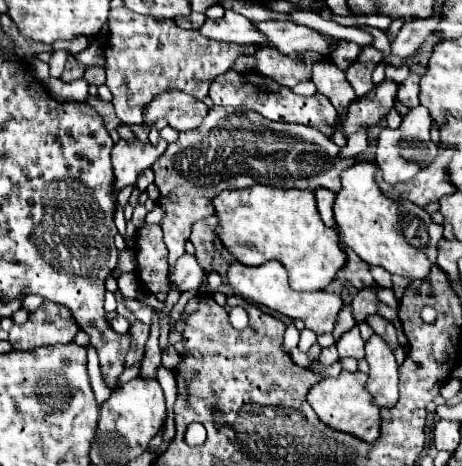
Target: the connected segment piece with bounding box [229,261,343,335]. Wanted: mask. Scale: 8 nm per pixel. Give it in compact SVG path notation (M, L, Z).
M267 261L259 267L245 267L241 263L233 263L229 267L229 285L233 287L235 295L257 303L257 305L265 305L271 311L277 311L281 315L287 315L291 319L301 319L305 323L307 329L319 333L331 333L337 321L339 311L343 309L343 299L335 293L327 293L327 291L307 291L307 293L299 293L289 289L287 285L287 271L283 269L283 265L279 265L279 261Z

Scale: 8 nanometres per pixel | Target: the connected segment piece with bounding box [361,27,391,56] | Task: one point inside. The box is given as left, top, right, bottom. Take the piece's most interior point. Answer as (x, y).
(381, 42)

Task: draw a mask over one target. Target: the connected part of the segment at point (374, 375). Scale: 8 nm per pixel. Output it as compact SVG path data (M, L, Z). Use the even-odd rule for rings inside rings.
M373 335L367 341L365 351L365 359L369 363L369 381L365 383L365 389L371 393L373 405L379 409L391 409L399 399L399 371L395 355L379 335Z

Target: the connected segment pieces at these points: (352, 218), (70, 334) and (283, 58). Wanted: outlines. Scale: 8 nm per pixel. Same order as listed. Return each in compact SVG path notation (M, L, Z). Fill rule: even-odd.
M361 161L341 173L341 191L335 199L335 221L343 235L343 245L351 247L367 265L379 265L391 275L429 281L429 271L437 263L437 243L443 227L435 225L429 213L409 201L387 199L375 183L375 165Z
M43 301L37 311L29 315L29 319L17 327L19 331L11 333L11 343L15 349L27 351L43 345L67 344L73 341L79 327L73 323L69 309Z
M270 47L257 50L255 56L257 57L255 73L273 77L277 83L285 87L309 81L312 78L313 63L323 58L322 55L312 51L284 55Z

